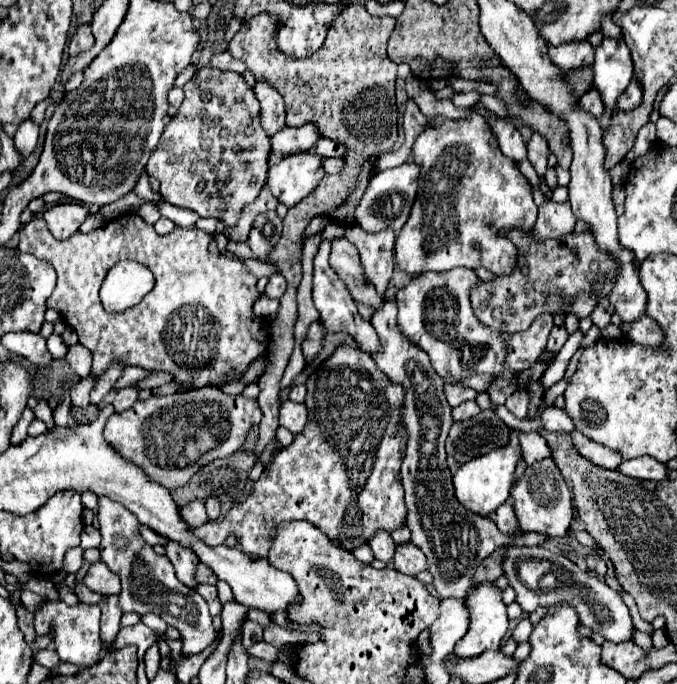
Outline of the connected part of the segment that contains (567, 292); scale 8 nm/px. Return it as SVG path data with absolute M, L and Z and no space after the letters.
M512 228L508 238L516 244L516 248L520 248L516 272L512 272L512 276L496 276L490 282L480 282L470 292L474 314L484 326L504 334L516 334L526 330L532 324L532 320L542 312L548 312L552 316L560 312L576 314L582 320L590 316L594 306L612 290L612 276L616 276L616 264L612 264L612 256L608 256L608 252L600 252L600 248L596 248L592 232L572 232L568 236L560 236L560 240L544 240L544 244L536 244L536 240L532 240L532 232L516 232Z

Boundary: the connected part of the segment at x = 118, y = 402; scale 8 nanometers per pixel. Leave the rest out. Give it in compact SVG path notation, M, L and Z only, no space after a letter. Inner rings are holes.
M122 388L122 390L118 390L116 392L116 398L114 398L114 402L112 402L112 406L114 406L114 412L124 412L124 410L128 410L134 402L138 400L138 390L136 388Z

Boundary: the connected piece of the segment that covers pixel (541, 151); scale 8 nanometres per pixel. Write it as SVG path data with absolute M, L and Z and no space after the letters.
M538 132L532 134L532 138L528 140L526 144L528 148L528 160L532 162L536 174L538 174L538 180L540 180L540 188L544 186L544 174L546 174L546 162L548 162L548 142L544 140L544 136L540 136Z

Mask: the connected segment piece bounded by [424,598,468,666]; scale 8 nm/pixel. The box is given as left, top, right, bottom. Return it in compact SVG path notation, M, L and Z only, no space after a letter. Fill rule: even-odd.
M448 598L440 602L440 618L430 626L432 654L424 656L424 666L430 662L440 662L454 644L468 632L468 608L466 598Z

